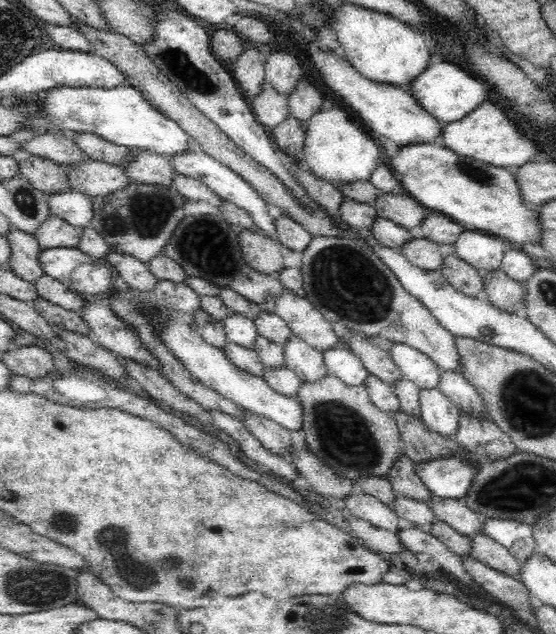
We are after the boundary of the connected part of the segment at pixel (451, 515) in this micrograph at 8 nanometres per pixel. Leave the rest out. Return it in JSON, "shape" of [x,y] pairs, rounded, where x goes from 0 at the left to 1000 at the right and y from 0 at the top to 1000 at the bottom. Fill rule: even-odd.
{"shape":[[[777,779],[772,795],[790,820],[808,826],[831,845],[849,850],[869,839],[871,817],[845,804],[829,785],[788,785]]]}

